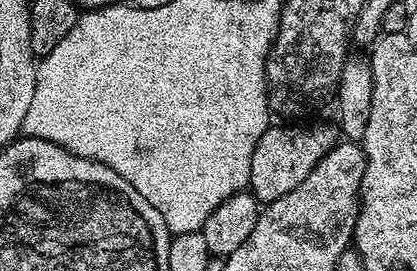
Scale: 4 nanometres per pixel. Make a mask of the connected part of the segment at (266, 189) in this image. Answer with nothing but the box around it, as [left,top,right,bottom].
[249,125,339,204]

